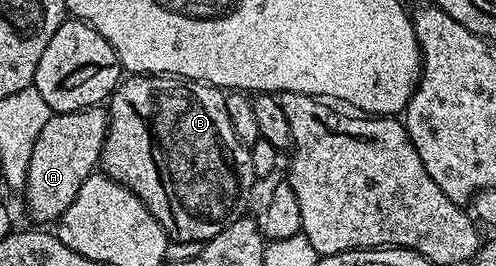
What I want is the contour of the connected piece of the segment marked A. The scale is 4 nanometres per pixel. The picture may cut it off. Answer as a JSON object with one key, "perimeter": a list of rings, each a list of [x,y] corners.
{"perimeter":[[[98,105],[65,114],[53,113],[52,118],[46,120],[42,132],[38,132],[38,140],[34,140],[34,152],[30,156],[30,168],[22,191],[28,214],[36,221],[33,223],[59,223],[66,208],[74,204],[78,188],[82,188],[84,181],[100,166],[109,117],[109,111]]]}

